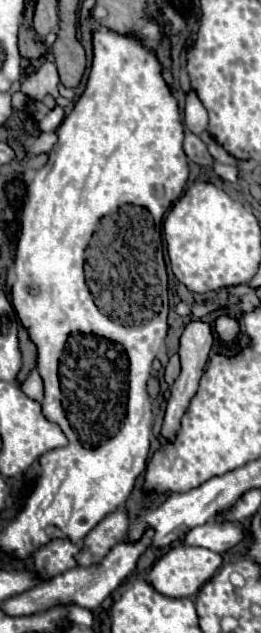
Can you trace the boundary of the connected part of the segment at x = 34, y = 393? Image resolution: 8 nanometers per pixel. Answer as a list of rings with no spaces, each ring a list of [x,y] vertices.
[[[33,369],[33,371],[29,373],[29,377],[27,377],[25,383],[21,385],[21,389],[23,389],[23,393],[25,393],[29,399],[33,399],[33,401],[37,401],[37,403],[43,401],[43,381],[41,381],[41,375],[37,373],[37,369]]]

